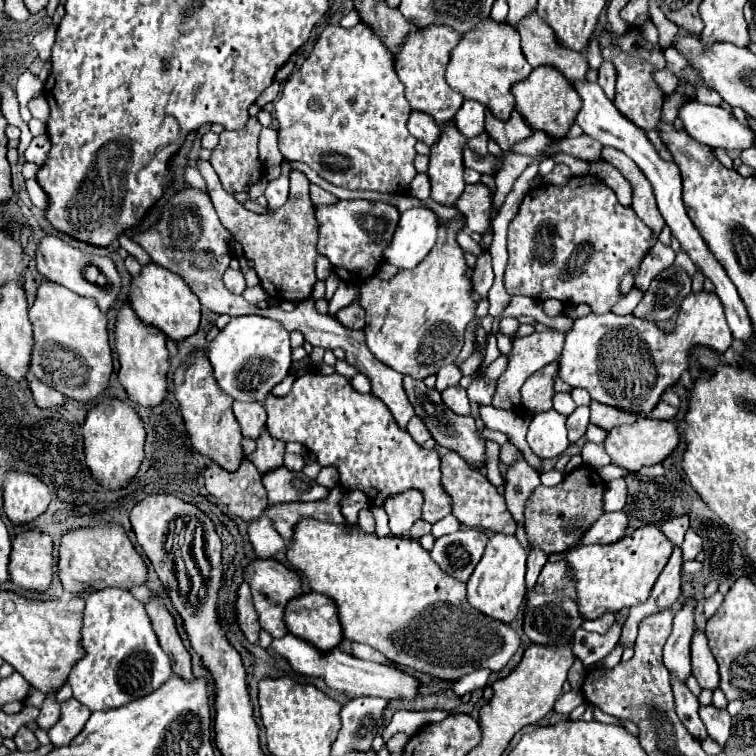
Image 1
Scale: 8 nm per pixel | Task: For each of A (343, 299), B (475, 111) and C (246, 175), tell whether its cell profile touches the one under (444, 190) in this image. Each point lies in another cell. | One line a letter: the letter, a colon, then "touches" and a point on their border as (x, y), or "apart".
A: apart
B: touches (460, 130)
C: apart

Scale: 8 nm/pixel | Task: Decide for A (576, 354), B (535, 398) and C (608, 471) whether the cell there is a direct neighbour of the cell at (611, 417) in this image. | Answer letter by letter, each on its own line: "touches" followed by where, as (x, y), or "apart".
A: touches (617, 407)
B: apart
C: apart

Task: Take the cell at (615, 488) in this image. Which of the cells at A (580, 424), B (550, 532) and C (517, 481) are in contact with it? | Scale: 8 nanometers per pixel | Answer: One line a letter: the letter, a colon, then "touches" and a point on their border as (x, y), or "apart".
A: apart
B: touches (602, 498)
C: apart

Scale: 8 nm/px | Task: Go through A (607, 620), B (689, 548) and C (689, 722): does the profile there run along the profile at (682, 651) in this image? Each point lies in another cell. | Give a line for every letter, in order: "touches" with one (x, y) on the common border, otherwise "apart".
A: apart
B: apart
C: touches (678, 679)

